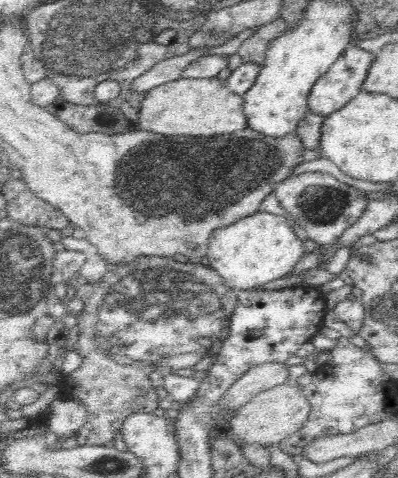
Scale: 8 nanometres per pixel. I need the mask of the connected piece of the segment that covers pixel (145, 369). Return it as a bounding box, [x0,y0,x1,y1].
[56,256,237,445]

